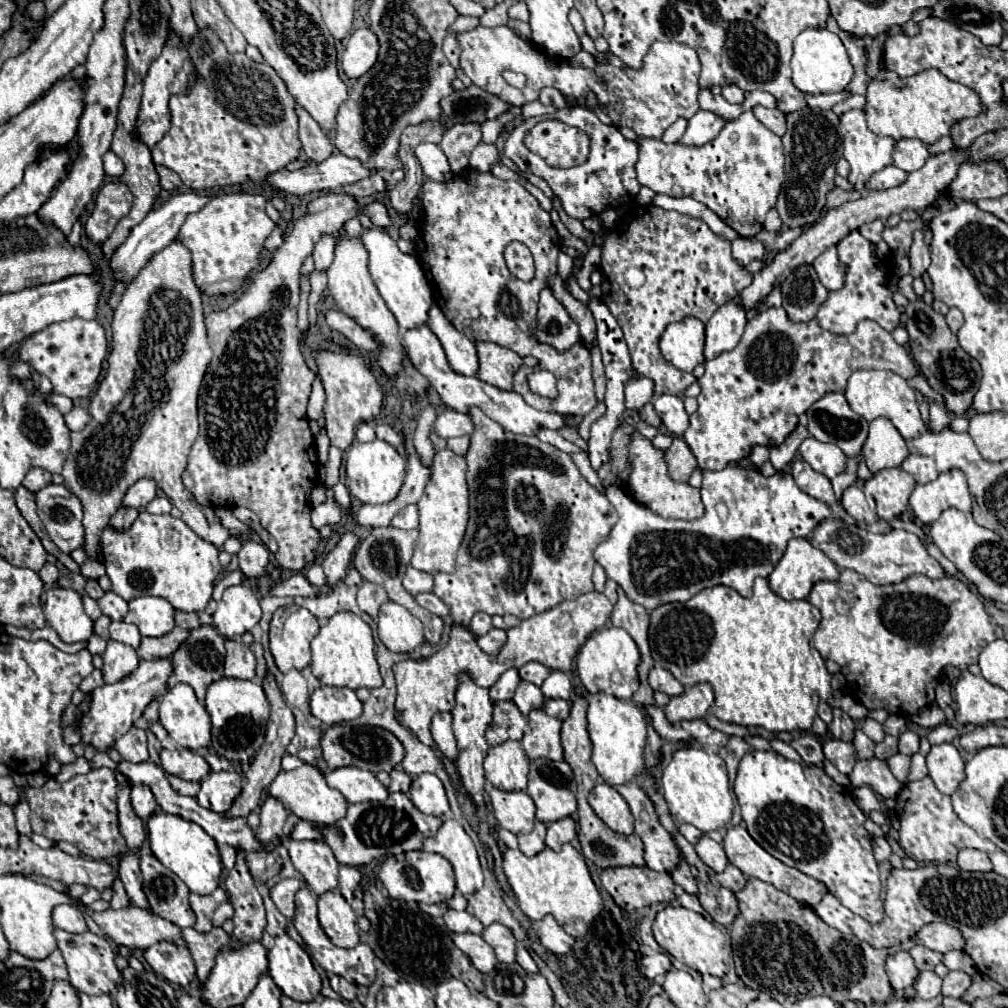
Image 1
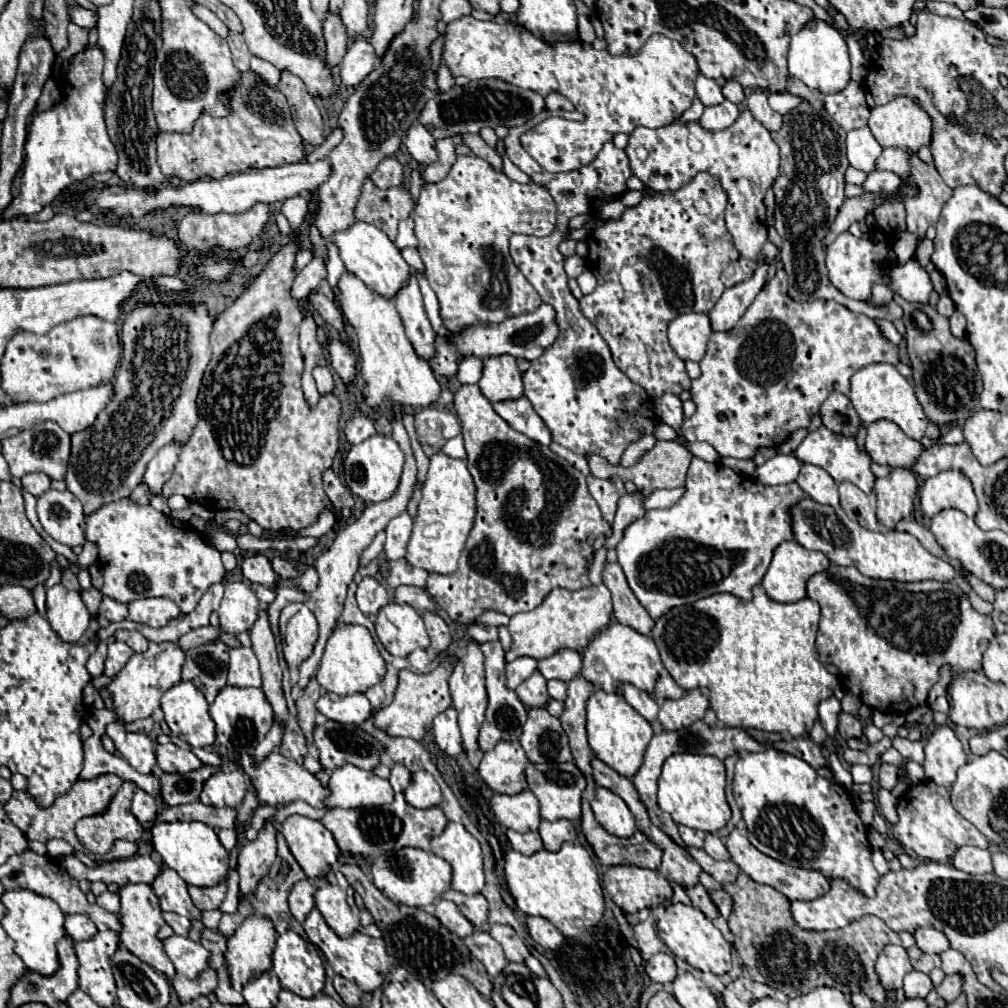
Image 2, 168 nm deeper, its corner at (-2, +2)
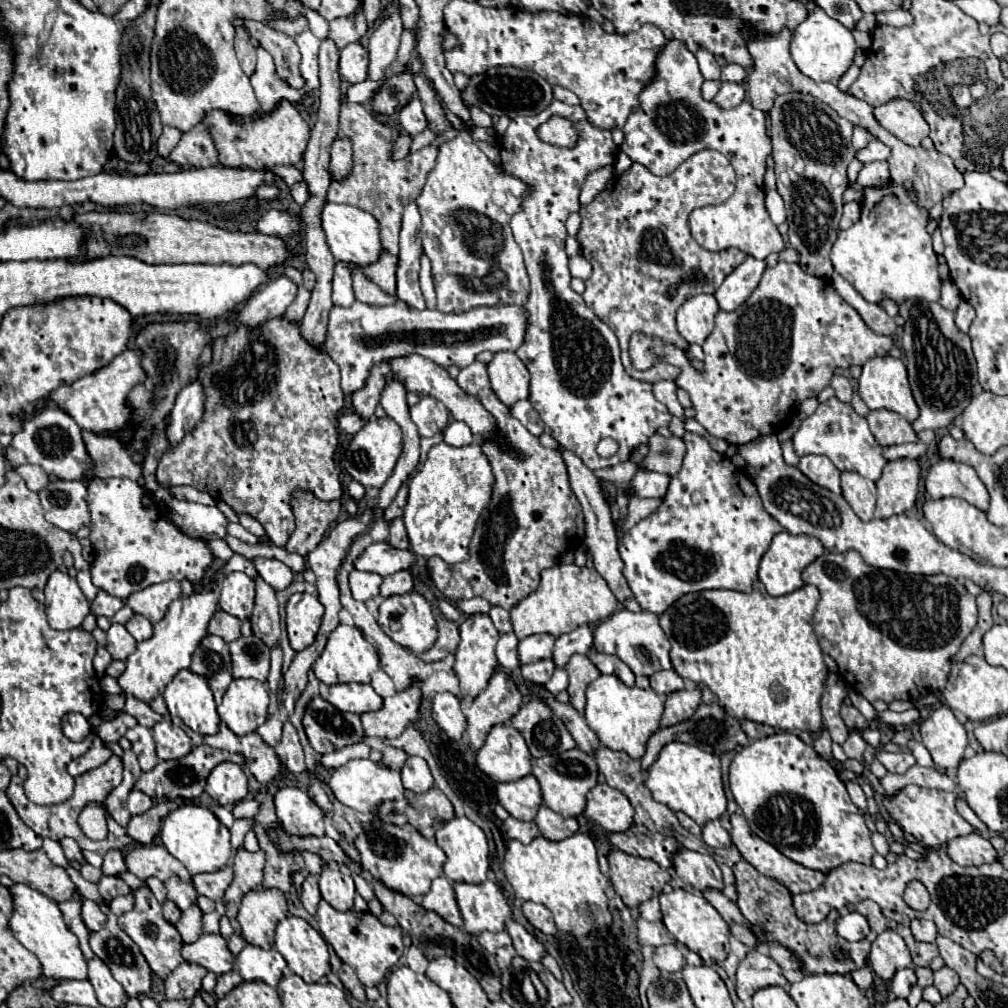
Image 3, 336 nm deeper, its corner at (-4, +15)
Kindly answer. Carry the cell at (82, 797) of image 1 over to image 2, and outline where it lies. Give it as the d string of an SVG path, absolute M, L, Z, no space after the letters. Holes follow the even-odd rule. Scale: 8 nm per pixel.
M101 774L93 780L77 780L73 784L73 788L55 798L55 802L51 806L39 806L35 802L35 798L23 790L23 792L13 792L11 800L5 804L5 812L7 816L11 818L11 822L29 838L29 840L39 840L39 842L45 842L49 838L63 838L67 840L75 850L79 852L85 852L87 856L91 856L95 862L109 862L109 860L117 860L117 858L131 858L133 854L137 854L137 844L133 842L127 842L127 840L117 840L113 844L113 848L99 856L99 854L91 854L79 840L77 840L77 834L75 834L75 822L79 818L85 818L85 816L97 816L97 814L103 814L111 802L111 798L115 796L115 792L119 790L119 786L123 784L123 780L115 774Z

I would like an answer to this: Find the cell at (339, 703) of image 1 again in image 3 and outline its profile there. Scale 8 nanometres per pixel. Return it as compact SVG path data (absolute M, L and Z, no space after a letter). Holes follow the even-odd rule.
M365 683L333 685L327 701L341 711L351 711L357 715L367 711L379 711L383 705L383 699L375 693L375 689Z

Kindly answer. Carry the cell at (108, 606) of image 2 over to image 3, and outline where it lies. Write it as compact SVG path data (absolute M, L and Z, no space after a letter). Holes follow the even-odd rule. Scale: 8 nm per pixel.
M99 591L97 593L97 597L93 599L93 603L91 603L91 613L93 615L105 615L105 617L113 617L119 609L123 607L123 601L121 599L117 599L117 597L111 597L109 593L105 593L105 591Z

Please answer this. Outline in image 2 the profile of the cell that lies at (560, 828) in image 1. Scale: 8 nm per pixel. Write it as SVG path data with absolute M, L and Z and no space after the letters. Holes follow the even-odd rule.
M541 820L539 834L543 838L545 850L549 852L555 852L561 848L563 842L573 842L577 838L577 832L569 820L555 820L555 822Z

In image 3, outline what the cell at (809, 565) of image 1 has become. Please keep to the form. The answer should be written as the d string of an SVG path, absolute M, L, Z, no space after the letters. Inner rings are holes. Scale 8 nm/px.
M777 533L769 545L769 549L765 551L761 565L759 565L759 581L763 581L767 593L771 597L779 597L779 595L787 595L797 591L799 587L803 587L803 579L801 573L803 569L813 563L819 555L823 553L823 545L817 537L809 537L809 535L791 535L791 533Z

